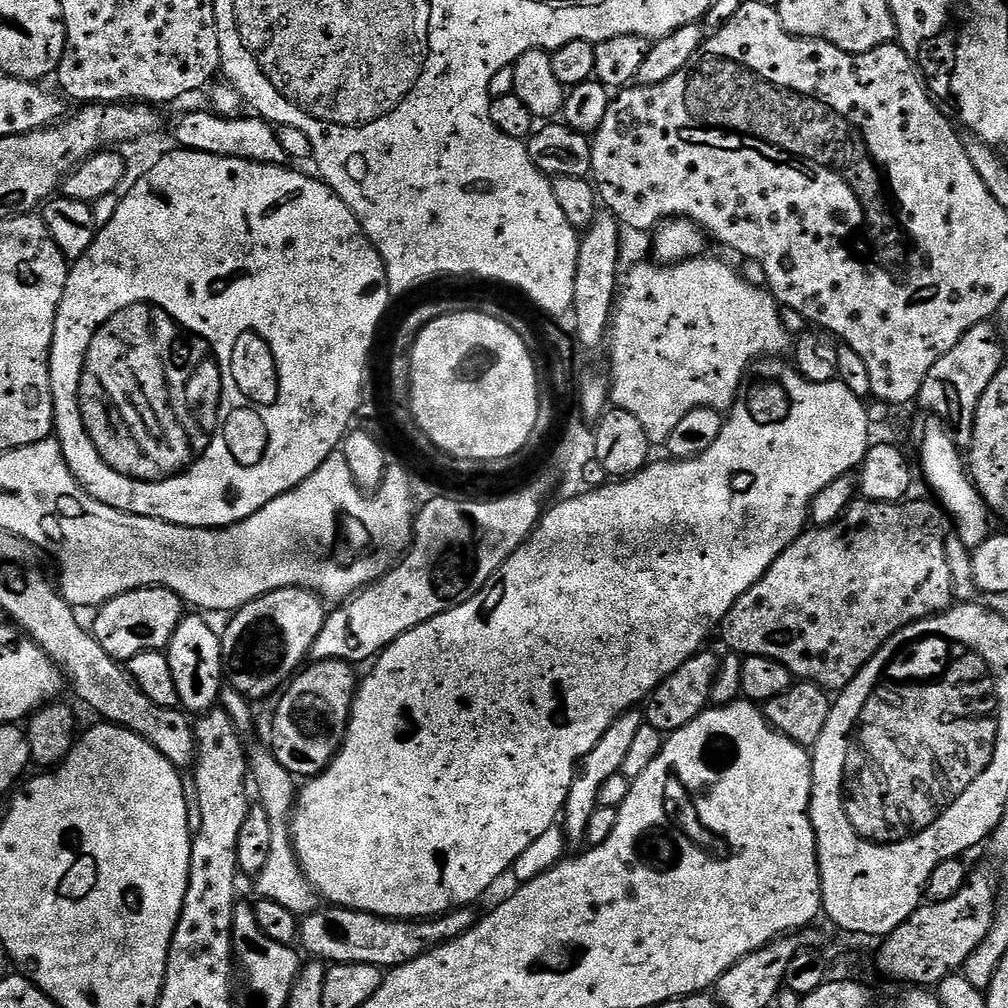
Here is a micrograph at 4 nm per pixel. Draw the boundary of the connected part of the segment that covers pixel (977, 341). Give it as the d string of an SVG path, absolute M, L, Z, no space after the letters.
M985 322L974 326L936 365L928 371L926 382L918 397L919 403L933 408L939 419L947 422L957 433L971 433L976 422L976 407L990 382L1005 367L1004 344L995 323Z

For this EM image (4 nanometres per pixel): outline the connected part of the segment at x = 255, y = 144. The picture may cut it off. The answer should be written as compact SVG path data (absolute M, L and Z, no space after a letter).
M215 111L184 112L172 124L172 136L177 140L180 148L190 148L193 152L205 152L222 158L238 158L239 160L253 160L259 164L289 163L286 150L276 137L276 128L269 121L255 115L237 114L222 116Z

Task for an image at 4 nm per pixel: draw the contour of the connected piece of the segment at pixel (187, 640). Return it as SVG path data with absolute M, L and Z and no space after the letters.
M200 614L185 615L166 649L170 670L174 674L174 686L178 686L179 707L188 714L203 714L217 707L225 679L221 637L203 619L207 620Z

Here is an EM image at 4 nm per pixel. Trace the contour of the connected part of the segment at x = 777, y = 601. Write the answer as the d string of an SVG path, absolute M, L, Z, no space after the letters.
M860 498L828 528L813 527L801 534L774 561L767 574L728 611L722 633L732 647L729 649L744 656L777 660L801 681L819 684L825 690L839 690L867 666L895 632L901 632L913 620L927 620L953 607L946 531L935 520L942 509L931 499L911 500L883 504Z

